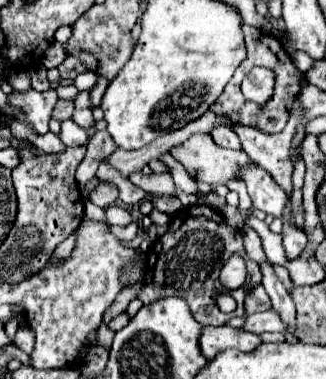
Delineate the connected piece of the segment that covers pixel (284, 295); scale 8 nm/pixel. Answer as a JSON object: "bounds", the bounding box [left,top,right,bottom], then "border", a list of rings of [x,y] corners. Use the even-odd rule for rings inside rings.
{"bounds":[260,261,296,333],"border":[[[269,261],[261,263],[260,267],[262,267],[262,275],[264,275],[262,285],[272,299],[272,305],[276,307],[276,313],[286,323],[286,327],[288,327],[286,331],[294,333],[296,331],[296,309],[294,309],[294,303],[292,303],[288,291],[280,283],[280,279],[276,279],[276,275],[272,273],[272,264]]]}

